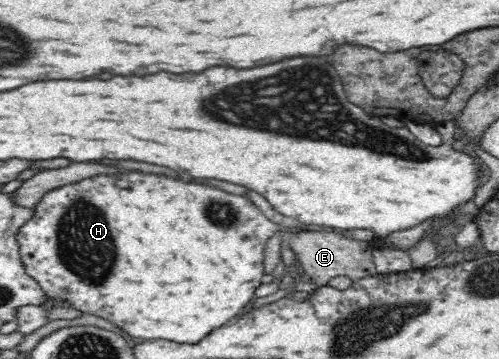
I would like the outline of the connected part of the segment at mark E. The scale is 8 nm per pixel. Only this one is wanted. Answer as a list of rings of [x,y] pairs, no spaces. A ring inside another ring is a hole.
[[[300,230],[288,233],[284,243],[294,253],[295,259],[305,275],[317,286],[327,286],[329,281],[341,275],[349,277],[352,281],[377,275],[372,260],[373,246],[367,241],[351,240],[335,231]]]

